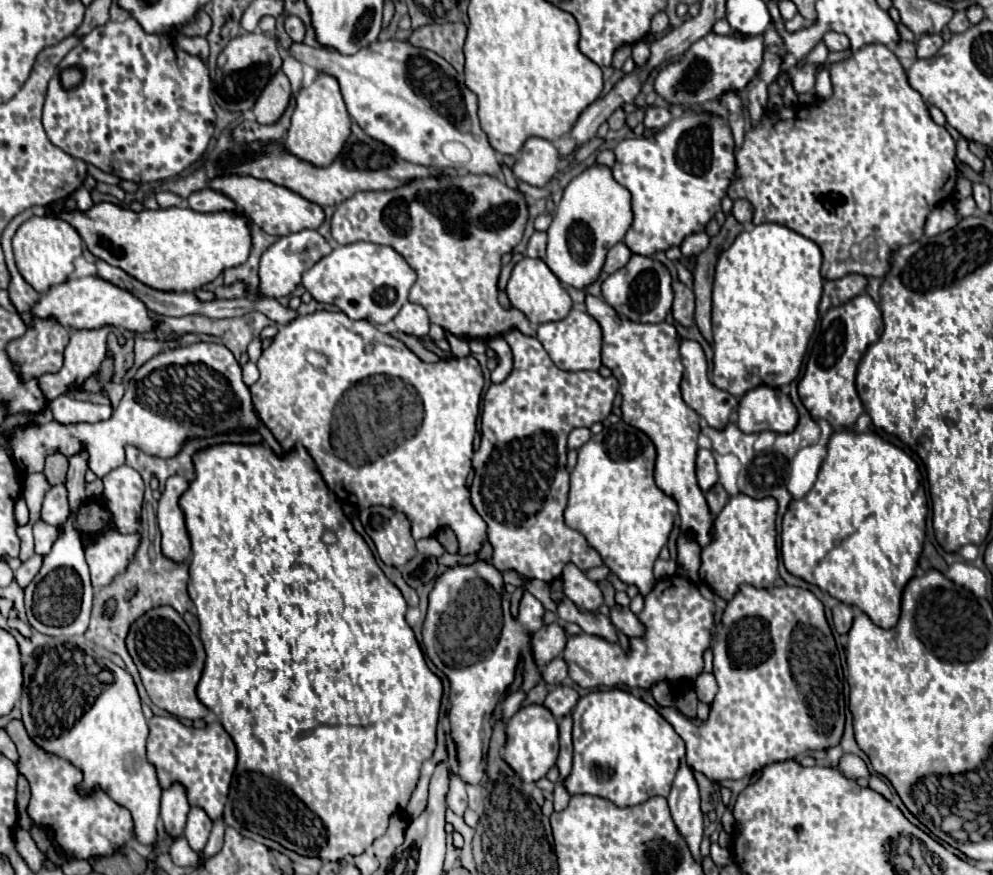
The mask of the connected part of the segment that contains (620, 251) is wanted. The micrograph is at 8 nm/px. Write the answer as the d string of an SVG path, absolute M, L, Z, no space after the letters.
M619 242L619 244L615 244L615 246L607 252L603 270L605 270L607 274L611 274L611 272L619 270L621 266L625 266L625 262L627 262L629 258L631 258L631 250L629 250L623 242Z

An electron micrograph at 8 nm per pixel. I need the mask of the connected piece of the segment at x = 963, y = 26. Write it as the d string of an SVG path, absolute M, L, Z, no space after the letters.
M955 12L953 18L951 18L949 24L947 24L947 28L949 28L953 34L957 34L957 32L965 32L969 26L971 26L971 22L969 22L969 18L967 18L965 12Z

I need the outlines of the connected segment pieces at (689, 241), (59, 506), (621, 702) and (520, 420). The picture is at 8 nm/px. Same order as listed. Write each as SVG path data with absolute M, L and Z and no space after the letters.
M705 232L701 234L691 234L689 238L685 238L685 242L681 244L681 253L683 256L696 256L699 252L703 252L709 244L709 236Z
M49 488L43 498L41 508L41 520L53 526L59 526L69 515L69 503L67 491L61 488Z
M617 688L607 692L591 692L577 702L573 710L573 748L573 770L565 780L567 790L571 794L601 796L619 808L641 804L651 796L667 796L679 760L685 756L685 742L673 726L669 726L669 722L665 722L665 718L661 718L651 704Z
M511 330L507 332L505 336L505 342L511 346L513 350L513 358L515 358L515 366L513 366L513 372L507 376L505 382L501 384L491 384L485 398L483 398L483 414L481 414L481 448L473 454L473 468L475 468L475 478L473 478L473 484L471 484L471 500L473 500L473 506L475 510L481 514L481 518L485 518L487 526L489 526L489 542L493 546L493 560L491 564L499 570L499 572L505 572L505 570L515 570L519 572L521 576L525 578L539 578L539 580L545 580L545 582L551 582L555 578L561 576L561 570L567 562L573 562L579 570L589 570L589 568L595 568L595 566L601 566L603 560L601 556L587 544L587 540L577 532L577 530L571 530L565 520L563 520L563 510L567 506L567 494L569 494L569 472L567 472L567 436L573 428L577 426L591 426L595 422L603 422L609 414L611 414L611 408L613 408L613 400L615 400L615 394L619 390L619 382L615 376L609 376L609 378L603 378L599 372L591 372L591 370L585 370L585 372L565 372L565 370L559 370L551 358L547 356L545 348L541 346L541 342L537 338L531 338L531 336L525 336L521 334L519 330Z

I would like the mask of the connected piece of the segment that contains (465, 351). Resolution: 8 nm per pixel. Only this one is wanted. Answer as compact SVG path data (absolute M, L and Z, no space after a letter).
M449 334L447 340L449 340L449 344L451 344L451 352L453 352L453 356L457 356L457 358L465 358L465 356L469 356L469 344L467 344L465 338L457 338L457 336Z

